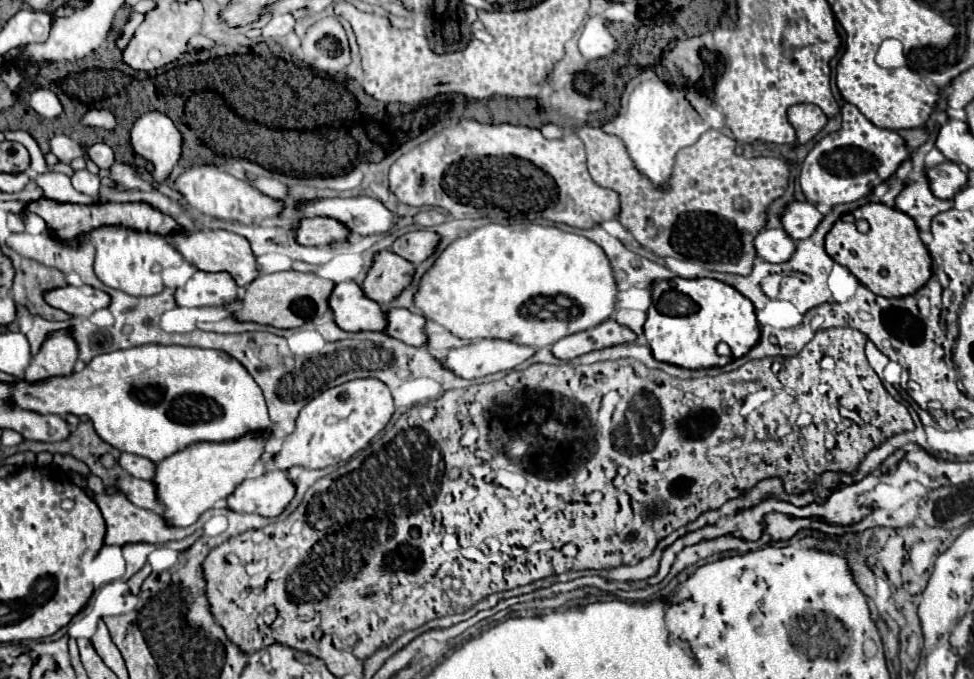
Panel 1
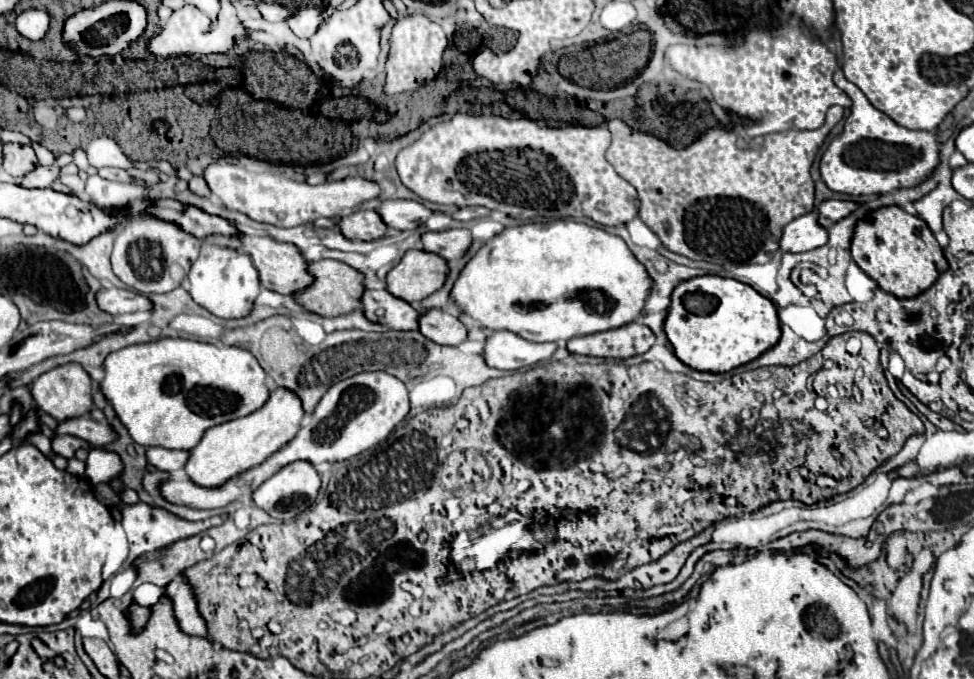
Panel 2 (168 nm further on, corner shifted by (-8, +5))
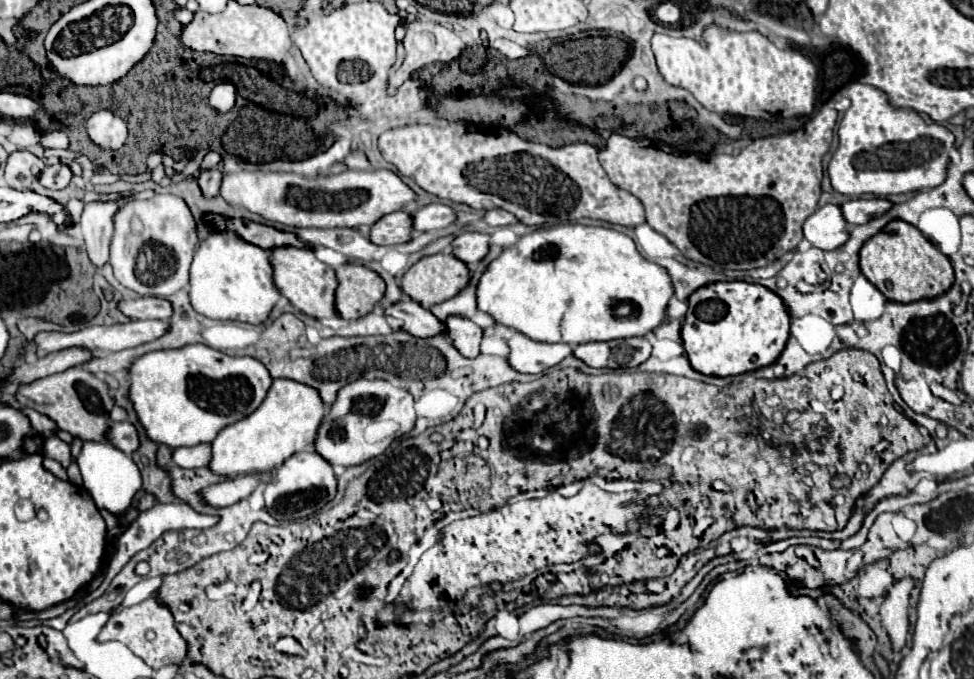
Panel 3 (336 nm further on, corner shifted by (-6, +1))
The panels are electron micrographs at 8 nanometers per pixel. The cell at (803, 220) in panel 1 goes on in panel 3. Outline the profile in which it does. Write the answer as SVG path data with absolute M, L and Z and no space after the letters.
M851 199L841 205L841 211L847 223L859 225L883 215L885 211L889 211L889 207L891 203L885 199Z

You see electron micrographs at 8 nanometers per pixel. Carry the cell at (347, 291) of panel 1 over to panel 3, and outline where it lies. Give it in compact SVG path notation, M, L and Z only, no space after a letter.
M409 299L387 305L383 309L383 313L403 321L401 331L415 335L415 337L433 337L433 335L441 335L445 331L445 325L429 309L421 307L415 301L409 301Z

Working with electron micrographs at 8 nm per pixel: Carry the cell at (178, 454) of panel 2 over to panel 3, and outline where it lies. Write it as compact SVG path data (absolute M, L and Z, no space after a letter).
M209 443L195 445L195 447L177 447L173 451L171 459L181 469L205 467L209 463L209 459L211 459L211 447L209 447Z

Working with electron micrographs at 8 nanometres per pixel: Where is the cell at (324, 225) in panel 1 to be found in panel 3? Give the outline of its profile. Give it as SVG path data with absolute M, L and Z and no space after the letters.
M395 211L391 215L383 215L375 225L371 225L369 239L375 245L393 245L409 241L411 231L411 215L403 211Z

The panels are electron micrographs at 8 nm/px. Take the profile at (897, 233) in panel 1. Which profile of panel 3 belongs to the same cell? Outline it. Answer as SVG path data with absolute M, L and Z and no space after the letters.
M893 219L891 223L883 227L883 231L879 231L871 239L867 239L867 243L863 243L859 251L859 267L861 267L861 273L875 287L879 287L879 291L883 291L887 299L897 301L897 303L913 303L925 297L937 297L945 289L949 289L953 283L953 267L951 267L949 257L945 257L915 225L905 223L901 219Z

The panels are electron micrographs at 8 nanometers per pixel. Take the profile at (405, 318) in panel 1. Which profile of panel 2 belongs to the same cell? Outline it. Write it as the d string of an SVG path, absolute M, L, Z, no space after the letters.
M441 309L421 313L419 327L421 327L419 331L427 339L431 339L431 341L435 341L439 345L459 345L459 343L463 343L467 339L465 325L457 317L445 313Z

